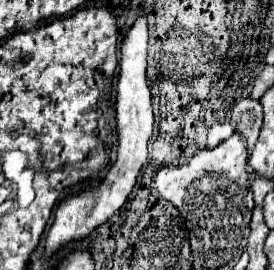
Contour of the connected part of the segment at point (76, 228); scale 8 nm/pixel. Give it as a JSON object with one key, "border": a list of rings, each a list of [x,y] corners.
{"border":[[[139,16],[129,28],[121,42],[121,62],[119,62],[119,80],[117,80],[117,98],[115,98],[115,120],[117,120],[117,160],[107,170],[105,178],[79,194],[69,194],[57,206],[55,220],[47,232],[47,254],[65,246],[67,242],[81,240],[89,236],[99,224],[107,222],[127,200],[133,190],[139,170],[147,160],[147,142],[153,132],[153,110],[151,110],[151,92],[147,86],[147,18]]]}

